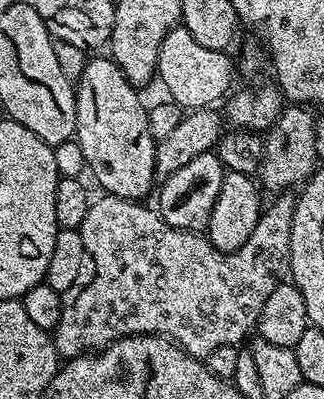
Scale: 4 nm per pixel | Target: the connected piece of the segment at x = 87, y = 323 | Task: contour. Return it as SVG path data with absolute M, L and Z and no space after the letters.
M283 192L266 203L265 209L259 215L257 220L257 228L253 228L253 236L249 236L249 240L245 240L245 244L241 244L241 248L237 248L231 254L222 254L221 251L215 249L211 239L202 233L194 230L178 230L168 224L164 218L159 215L158 209L151 210L139 200L129 198L113 198L110 196L99 196L103 198L95 198L92 201L89 212L85 216L82 226L78 232L83 238L83 243L87 249L87 256L90 265L95 265L95 275L91 278L88 286L80 285L64 301L63 311L61 312L61 320L57 324L57 328L53 331L55 340L55 351L59 354L60 359L70 360L78 358L80 354L94 352L103 349L111 342L116 342L119 338L128 338L134 334L158 334L160 338L170 338L182 348L186 354L192 354L194 358L205 360L209 356L209 352L213 352L213 348L221 348L222 346L239 346L242 338L247 333L254 331L259 325L259 317L261 316L261 308L265 308L265 300L269 300L273 288L277 288L280 282L284 281L285 275L288 273L291 265L291 225L293 224L293 212L295 211L296 195L291 192Z

